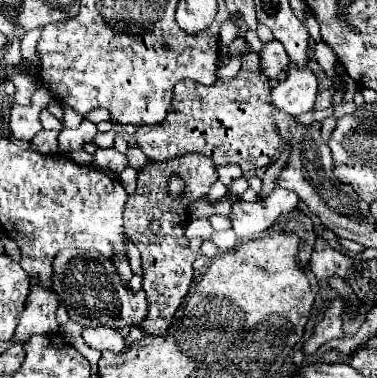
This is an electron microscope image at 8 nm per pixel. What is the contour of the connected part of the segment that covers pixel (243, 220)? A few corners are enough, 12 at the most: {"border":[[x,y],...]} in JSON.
{"border":[[275,188],[263,202],[235,202],[233,232],[251,238],[279,214],[297,208],[297,194]]}

